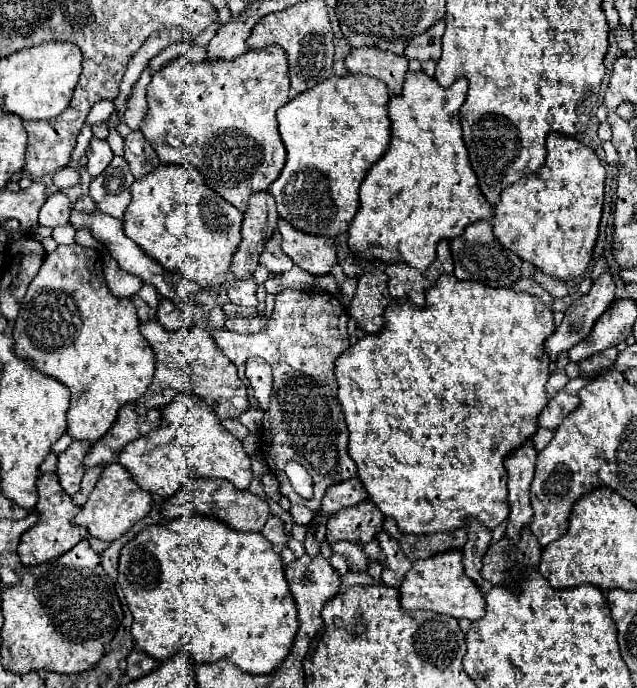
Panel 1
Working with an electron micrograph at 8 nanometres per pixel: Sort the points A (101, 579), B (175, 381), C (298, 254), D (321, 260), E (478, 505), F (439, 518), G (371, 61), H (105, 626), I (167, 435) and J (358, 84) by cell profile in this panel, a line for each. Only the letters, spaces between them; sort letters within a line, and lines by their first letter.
A H
B
C D
E F
G
I
J

